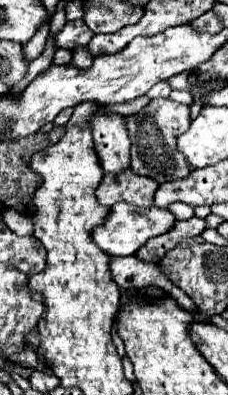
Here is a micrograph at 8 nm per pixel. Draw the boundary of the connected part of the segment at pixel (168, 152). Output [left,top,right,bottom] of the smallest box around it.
[128,99,192,183]

